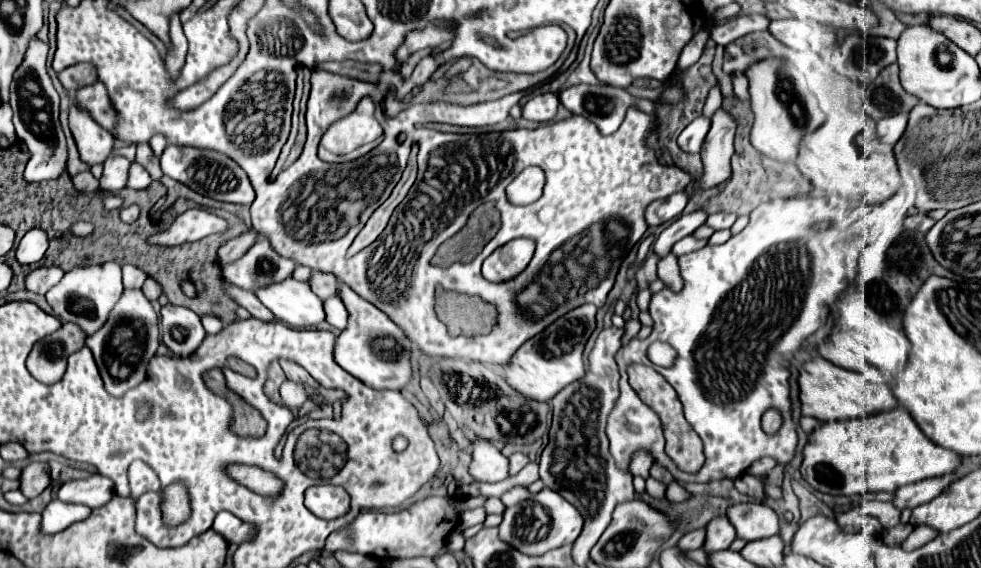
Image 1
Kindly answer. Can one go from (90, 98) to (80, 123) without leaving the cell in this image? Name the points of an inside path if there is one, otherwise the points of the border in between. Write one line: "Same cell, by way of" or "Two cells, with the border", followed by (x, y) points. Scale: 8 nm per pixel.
Two cells, with the border (73, 103), (78, 108), (85, 110), (87, 115), (90, 115), (102, 128), (113, 132)

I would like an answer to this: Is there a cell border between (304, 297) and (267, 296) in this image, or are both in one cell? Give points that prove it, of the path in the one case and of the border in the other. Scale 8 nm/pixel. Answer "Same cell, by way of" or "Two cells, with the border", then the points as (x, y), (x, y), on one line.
Same cell, by way of (286, 299)

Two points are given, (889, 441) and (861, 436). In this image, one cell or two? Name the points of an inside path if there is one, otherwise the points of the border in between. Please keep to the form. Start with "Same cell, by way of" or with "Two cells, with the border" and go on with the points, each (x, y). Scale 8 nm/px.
Same cell, by way of (875, 437)

